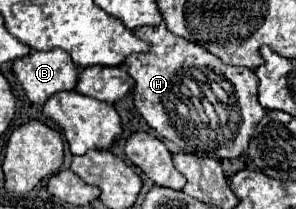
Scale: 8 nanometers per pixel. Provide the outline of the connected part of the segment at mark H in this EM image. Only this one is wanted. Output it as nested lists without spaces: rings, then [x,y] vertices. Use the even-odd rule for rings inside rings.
[[[164,24],[160,26],[140,26],[134,30],[134,34],[140,40],[146,40],[150,44],[150,50],[144,54],[132,54],[124,62],[126,72],[134,78],[134,106],[142,114],[142,118],[148,122],[150,128],[154,128],[162,138],[172,140],[178,144],[184,152],[190,154],[210,154],[220,158],[236,158],[240,156],[246,146],[248,138],[252,136],[252,126],[264,116],[264,108],[258,102],[256,92],[256,74],[250,68],[240,66],[228,66],[202,46],[188,42],[184,38],[174,36]],[[200,86],[212,86],[212,94],[220,100],[220,110],[224,118],[204,118],[194,110],[194,106],[186,104],[186,98],[196,98],[198,102],[208,94],[208,90],[200,90]],[[236,106],[236,118],[228,116]],[[232,124],[230,132],[220,132],[222,128],[228,128]]]

